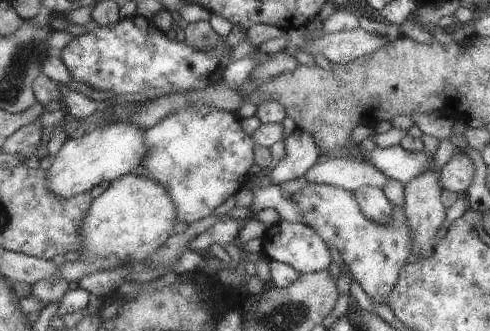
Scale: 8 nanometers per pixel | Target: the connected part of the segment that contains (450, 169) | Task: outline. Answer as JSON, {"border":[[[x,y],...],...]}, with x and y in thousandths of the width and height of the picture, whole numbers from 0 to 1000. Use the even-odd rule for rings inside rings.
{"border":[[[935,456],[898,514],[898,559],[904,574],[949,595],[967,538],[965,486],[949,462]]]}

